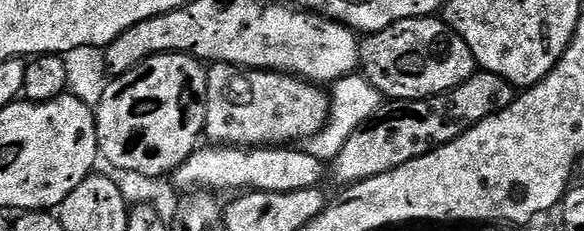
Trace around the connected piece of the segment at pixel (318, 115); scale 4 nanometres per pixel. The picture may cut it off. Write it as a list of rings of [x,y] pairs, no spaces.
[[[213,63],[207,68],[207,73],[208,104],[203,134],[212,138],[209,140],[213,144],[245,149],[296,145],[314,137],[327,125],[330,95],[323,86],[309,83],[297,75],[286,75],[283,71],[245,69],[233,63]]]

